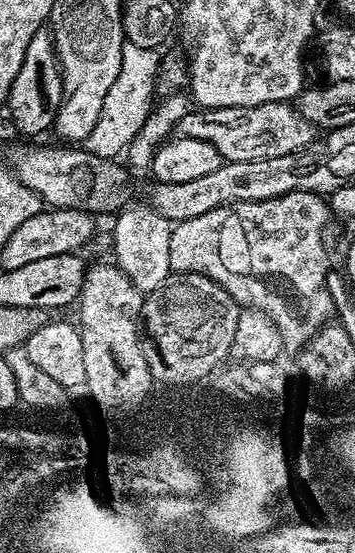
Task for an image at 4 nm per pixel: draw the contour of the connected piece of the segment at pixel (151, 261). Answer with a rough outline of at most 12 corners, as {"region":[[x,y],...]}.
{"region":[[148,206],[126,207],[113,260],[149,293],[172,273],[173,224]]}

